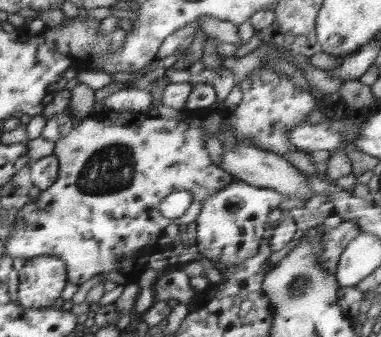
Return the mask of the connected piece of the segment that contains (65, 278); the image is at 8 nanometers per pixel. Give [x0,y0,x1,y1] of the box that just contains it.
[19,255,70,309]

